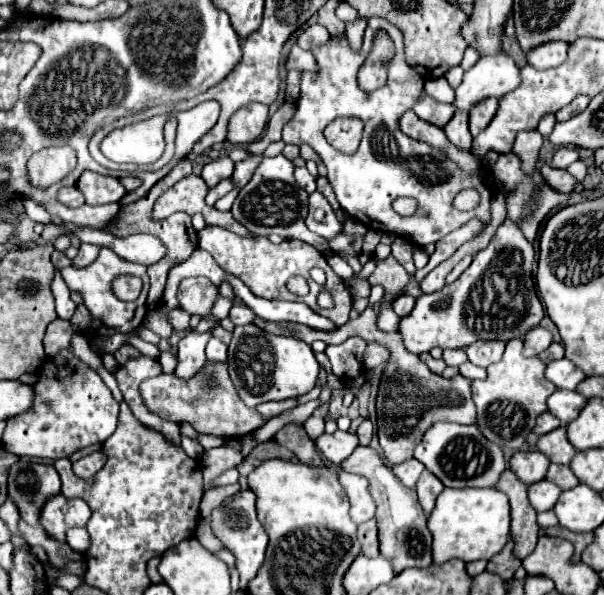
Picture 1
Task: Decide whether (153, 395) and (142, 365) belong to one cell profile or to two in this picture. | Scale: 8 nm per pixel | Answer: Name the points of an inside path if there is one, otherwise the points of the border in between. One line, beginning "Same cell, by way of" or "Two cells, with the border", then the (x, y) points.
Two cells, with the border (163, 372), (161, 375), (150, 377), (150, 379), (140, 383), (140, 395), (143, 395), (144, 403), (148, 406), (148, 409), (158, 414)

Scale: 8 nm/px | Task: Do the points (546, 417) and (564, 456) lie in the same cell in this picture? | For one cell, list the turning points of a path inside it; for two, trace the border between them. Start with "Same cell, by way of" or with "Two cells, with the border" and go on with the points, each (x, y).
Two cells, with the border (536, 438), (540, 438), (541, 436), (547, 435), (548, 433), (551, 433), (552, 431), (555, 431), (556, 429), (559, 429), (563, 426)

